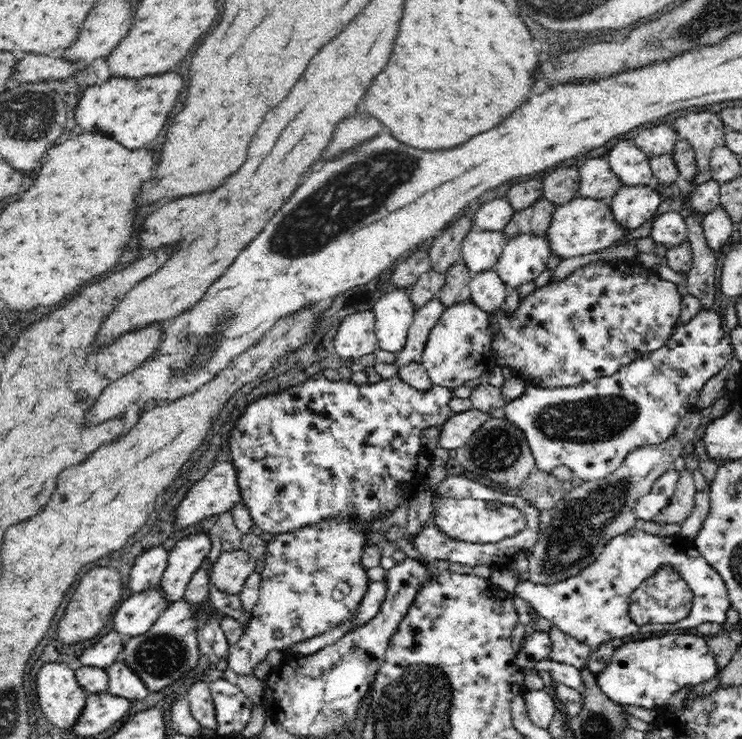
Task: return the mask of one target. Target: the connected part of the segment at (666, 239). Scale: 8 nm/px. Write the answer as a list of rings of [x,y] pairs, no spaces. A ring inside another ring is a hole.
[[[666,212],[658,216],[652,224],[650,237],[654,243],[662,244],[667,249],[688,241],[688,230],[684,218],[676,212]]]

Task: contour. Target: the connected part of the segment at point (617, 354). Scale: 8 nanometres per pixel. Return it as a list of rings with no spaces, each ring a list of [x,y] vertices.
[[[634,258],[590,263],[558,281],[550,281],[548,285],[534,289],[522,299],[516,316],[508,318],[504,312],[498,314],[498,336],[491,344],[492,350],[498,356],[500,366],[510,366],[518,374],[517,378],[529,384],[544,388],[576,386],[612,376],[620,370],[620,366],[646,357],[649,352],[666,345],[677,325],[682,298],[673,282],[662,280],[654,270],[646,269]]]

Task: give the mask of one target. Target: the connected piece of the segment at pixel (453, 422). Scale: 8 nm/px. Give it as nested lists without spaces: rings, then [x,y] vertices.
[[[468,410],[458,414],[452,414],[446,422],[440,426],[439,447],[446,450],[462,448],[467,440],[493,415],[481,410]]]

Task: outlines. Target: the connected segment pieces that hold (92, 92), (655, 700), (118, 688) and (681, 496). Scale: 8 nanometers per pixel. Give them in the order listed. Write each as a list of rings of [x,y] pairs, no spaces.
[[[178,72],[150,75],[141,79],[110,79],[84,90],[76,106],[76,122],[86,132],[106,134],[128,150],[136,150],[158,138],[182,88],[184,78]]]
[[[694,631],[670,632],[616,647],[606,668],[596,675],[596,682],[601,692],[618,705],[654,711],[665,706],[668,698],[681,689],[708,682],[720,670],[704,636]]]
[[[121,659],[113,662],[106,670],[109,678],[107,691],[110,695],[124,698],[131,703],[150,697],[146,684],[143,684],[142,680],[131,671],[130,667],[121,662]]]
[[[692,466],[679,472],[678,485],[674,496],[670,499],[670,504],[663,508],[652,521],[659,524],[682,524],[690,516],[694,508],[694,495],[697,488],[694,483]]]

